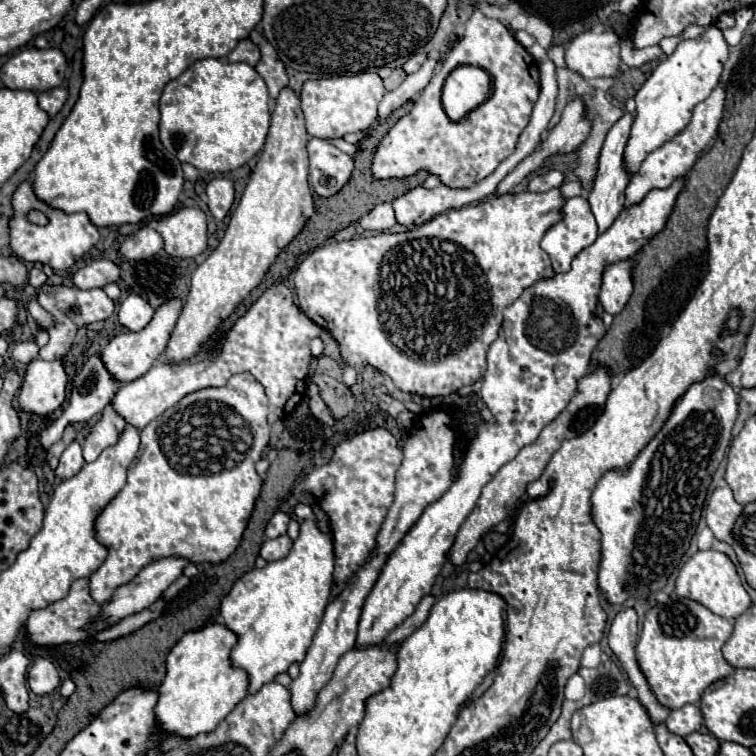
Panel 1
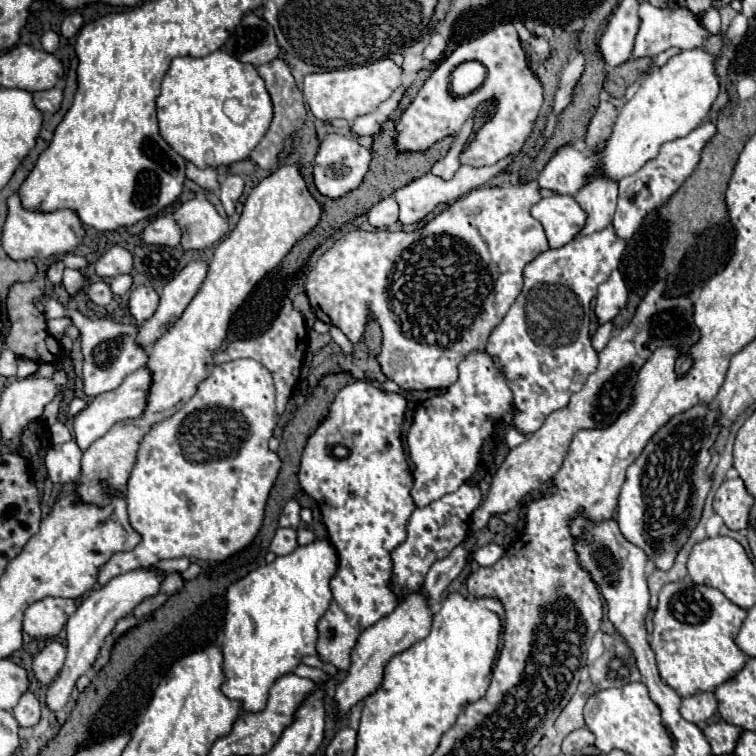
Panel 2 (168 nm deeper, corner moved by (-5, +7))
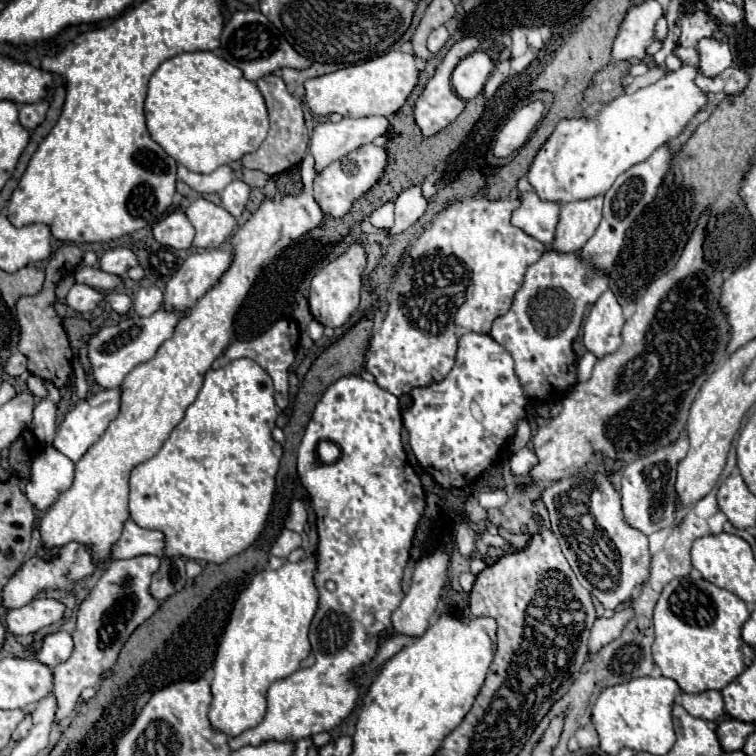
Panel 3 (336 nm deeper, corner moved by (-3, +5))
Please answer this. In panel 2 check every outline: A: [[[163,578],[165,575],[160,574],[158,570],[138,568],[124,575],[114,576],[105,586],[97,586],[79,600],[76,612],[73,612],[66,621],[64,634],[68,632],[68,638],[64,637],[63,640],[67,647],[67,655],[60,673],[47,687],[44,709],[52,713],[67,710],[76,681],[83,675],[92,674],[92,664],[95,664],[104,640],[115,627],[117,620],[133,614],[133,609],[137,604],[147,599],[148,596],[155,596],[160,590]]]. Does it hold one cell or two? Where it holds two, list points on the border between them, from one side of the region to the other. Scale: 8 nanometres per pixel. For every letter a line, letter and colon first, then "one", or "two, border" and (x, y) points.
A: one

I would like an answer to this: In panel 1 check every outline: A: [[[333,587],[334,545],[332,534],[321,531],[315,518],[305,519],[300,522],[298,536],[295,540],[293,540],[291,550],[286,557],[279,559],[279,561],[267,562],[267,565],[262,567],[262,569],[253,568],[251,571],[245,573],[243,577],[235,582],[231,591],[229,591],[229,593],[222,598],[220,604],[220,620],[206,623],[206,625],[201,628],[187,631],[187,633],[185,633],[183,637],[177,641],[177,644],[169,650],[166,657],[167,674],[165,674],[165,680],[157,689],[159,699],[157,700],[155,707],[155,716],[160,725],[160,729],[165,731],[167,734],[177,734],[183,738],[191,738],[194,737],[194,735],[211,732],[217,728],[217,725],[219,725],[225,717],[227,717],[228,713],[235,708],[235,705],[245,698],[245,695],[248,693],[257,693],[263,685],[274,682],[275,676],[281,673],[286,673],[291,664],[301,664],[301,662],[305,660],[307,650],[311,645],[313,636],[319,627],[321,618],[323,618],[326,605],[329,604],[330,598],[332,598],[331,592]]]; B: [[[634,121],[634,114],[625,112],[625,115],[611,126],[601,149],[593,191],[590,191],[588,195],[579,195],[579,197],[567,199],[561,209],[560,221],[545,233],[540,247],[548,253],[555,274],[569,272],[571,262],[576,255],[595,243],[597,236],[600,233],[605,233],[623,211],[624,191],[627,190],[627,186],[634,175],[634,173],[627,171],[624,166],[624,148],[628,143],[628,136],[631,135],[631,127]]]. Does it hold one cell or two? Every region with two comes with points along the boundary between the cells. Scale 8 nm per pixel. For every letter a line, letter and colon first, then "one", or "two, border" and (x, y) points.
A: two, border (219, 620), (223, 621), (238, 638), (230, 653), (230, 660), (247, 673), (248, 692)
B: two, border (587, 195), (586, 199), (599, 233)

